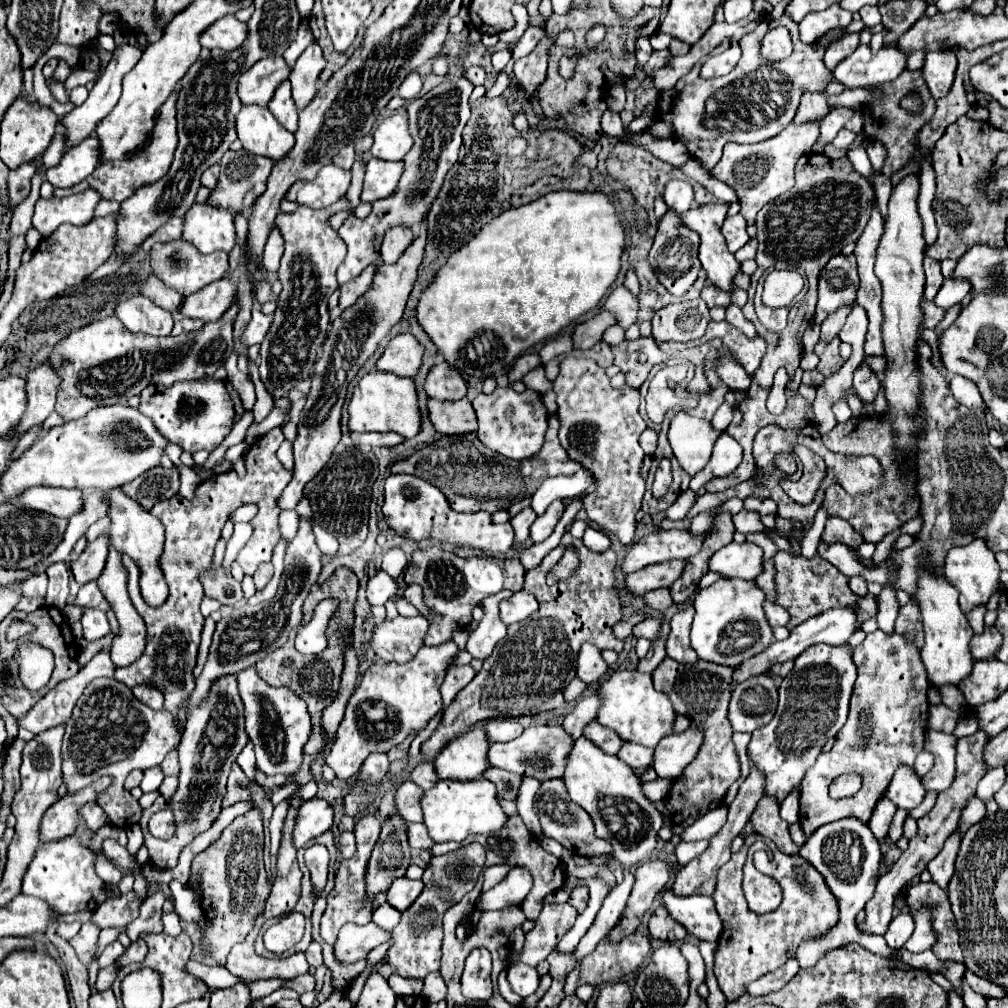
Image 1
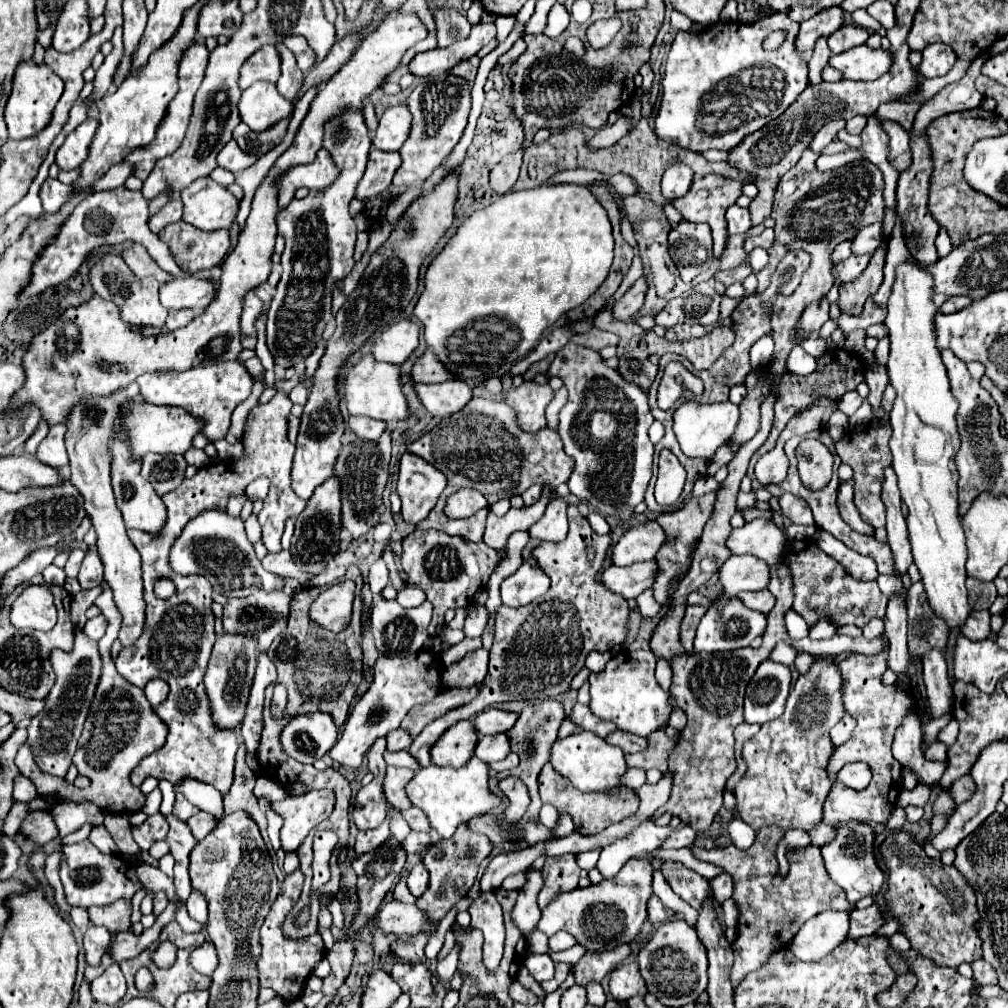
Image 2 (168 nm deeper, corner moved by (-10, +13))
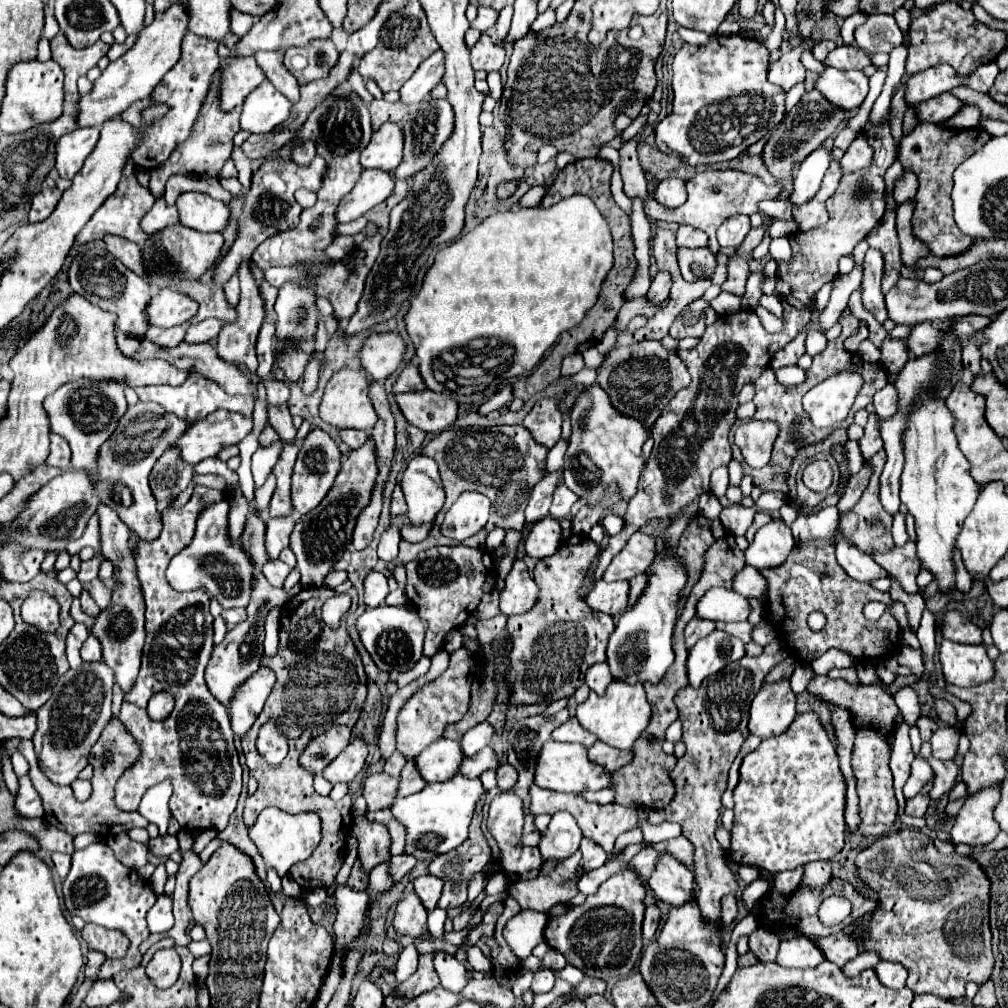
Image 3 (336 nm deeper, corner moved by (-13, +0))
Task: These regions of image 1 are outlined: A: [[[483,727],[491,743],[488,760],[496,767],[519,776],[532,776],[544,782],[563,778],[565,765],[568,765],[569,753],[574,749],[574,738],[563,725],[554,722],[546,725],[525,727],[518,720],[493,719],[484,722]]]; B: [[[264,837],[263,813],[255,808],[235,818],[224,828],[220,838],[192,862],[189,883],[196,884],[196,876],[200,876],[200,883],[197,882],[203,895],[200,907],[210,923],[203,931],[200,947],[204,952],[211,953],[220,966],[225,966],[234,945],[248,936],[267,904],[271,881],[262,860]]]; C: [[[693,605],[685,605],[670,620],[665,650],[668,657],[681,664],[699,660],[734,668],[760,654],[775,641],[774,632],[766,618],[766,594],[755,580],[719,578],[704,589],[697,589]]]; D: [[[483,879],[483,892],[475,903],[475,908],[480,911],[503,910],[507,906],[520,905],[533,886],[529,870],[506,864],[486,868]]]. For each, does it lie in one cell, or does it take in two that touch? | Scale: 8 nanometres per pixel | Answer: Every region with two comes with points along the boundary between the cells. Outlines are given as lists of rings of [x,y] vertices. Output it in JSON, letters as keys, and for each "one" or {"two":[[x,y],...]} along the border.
{"A":{"two":[[525,727],[522,733],[508,741],[491,743]]},"B":"one","C":{"two":[[693,605],[694,612],[689,634],[690,646],[700,659]]},"D":{"two":[[512,867],[498,883],[483,891]]}}

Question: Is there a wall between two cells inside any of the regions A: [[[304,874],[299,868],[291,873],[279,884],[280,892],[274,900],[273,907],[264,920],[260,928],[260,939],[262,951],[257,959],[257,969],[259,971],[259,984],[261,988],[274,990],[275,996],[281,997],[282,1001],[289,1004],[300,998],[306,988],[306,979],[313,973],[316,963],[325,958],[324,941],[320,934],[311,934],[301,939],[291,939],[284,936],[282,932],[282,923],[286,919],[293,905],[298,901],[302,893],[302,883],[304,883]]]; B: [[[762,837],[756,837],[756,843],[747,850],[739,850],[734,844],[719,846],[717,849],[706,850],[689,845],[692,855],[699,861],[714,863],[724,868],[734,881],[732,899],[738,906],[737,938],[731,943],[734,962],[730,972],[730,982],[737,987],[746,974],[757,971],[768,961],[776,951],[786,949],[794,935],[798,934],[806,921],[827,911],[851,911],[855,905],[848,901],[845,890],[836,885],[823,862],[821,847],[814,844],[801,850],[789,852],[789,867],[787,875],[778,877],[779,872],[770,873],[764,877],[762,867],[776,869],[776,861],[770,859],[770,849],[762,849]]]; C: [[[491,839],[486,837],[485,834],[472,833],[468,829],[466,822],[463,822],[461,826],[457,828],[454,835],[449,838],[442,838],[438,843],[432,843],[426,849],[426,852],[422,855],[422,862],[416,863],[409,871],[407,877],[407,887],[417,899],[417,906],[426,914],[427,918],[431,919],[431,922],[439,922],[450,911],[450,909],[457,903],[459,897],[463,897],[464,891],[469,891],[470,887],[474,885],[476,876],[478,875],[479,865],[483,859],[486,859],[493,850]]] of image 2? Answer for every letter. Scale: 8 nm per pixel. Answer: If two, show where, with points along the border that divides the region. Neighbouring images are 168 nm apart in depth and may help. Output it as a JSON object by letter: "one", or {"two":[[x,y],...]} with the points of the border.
{"A":"one","B":"one","C":{"two":[[422,862],[428,872],[428,885],[419,898]]}}

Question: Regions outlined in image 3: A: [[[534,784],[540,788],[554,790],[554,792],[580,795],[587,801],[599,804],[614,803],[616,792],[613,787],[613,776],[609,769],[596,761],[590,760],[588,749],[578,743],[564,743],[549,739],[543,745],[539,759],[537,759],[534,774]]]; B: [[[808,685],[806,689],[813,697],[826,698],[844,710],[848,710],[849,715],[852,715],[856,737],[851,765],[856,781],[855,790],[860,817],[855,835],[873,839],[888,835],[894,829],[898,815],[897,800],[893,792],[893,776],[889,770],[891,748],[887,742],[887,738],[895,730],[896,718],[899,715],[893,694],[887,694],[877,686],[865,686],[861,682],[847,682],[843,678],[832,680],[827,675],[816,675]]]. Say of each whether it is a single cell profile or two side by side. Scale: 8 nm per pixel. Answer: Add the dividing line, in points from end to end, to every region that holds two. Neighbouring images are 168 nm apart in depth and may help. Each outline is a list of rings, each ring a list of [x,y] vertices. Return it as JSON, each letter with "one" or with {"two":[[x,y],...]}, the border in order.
{"A":{"two":[[611,788],[604,787],[579,794]]},"B":"one"}

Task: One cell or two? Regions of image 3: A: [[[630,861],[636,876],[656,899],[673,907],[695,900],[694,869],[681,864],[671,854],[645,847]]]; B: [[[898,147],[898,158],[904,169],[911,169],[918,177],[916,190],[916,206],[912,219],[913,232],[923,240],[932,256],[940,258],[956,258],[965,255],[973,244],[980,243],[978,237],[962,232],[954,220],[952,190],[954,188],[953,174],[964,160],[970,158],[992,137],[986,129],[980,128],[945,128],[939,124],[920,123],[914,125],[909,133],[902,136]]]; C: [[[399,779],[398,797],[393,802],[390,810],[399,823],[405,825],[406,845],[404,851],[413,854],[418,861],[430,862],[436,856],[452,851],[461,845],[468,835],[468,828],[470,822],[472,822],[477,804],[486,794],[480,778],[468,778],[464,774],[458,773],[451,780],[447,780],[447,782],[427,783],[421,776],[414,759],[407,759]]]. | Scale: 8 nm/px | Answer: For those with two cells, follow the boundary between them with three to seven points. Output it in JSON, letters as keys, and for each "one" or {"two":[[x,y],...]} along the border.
{"A":{"two":[[665,852],[657,860],[645,883]]},"B":"one","C":{"two":[[428,783],[414,793],[398,797]]}}

